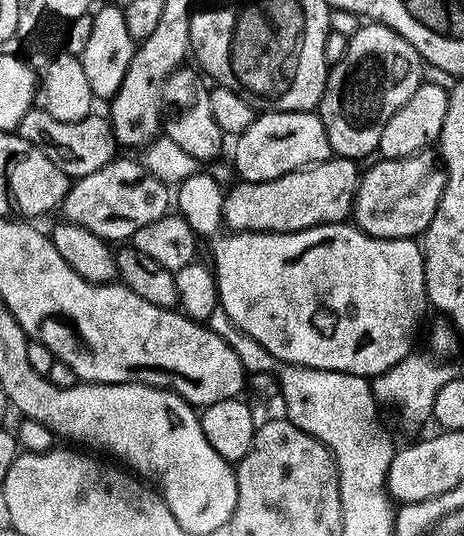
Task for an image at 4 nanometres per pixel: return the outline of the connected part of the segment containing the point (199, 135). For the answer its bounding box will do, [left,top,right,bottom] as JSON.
[162,65,226,161]

